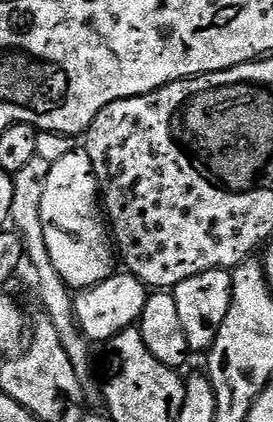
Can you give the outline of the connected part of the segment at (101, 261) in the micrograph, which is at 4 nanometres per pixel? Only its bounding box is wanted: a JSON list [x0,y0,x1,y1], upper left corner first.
[45,149,117,289]

